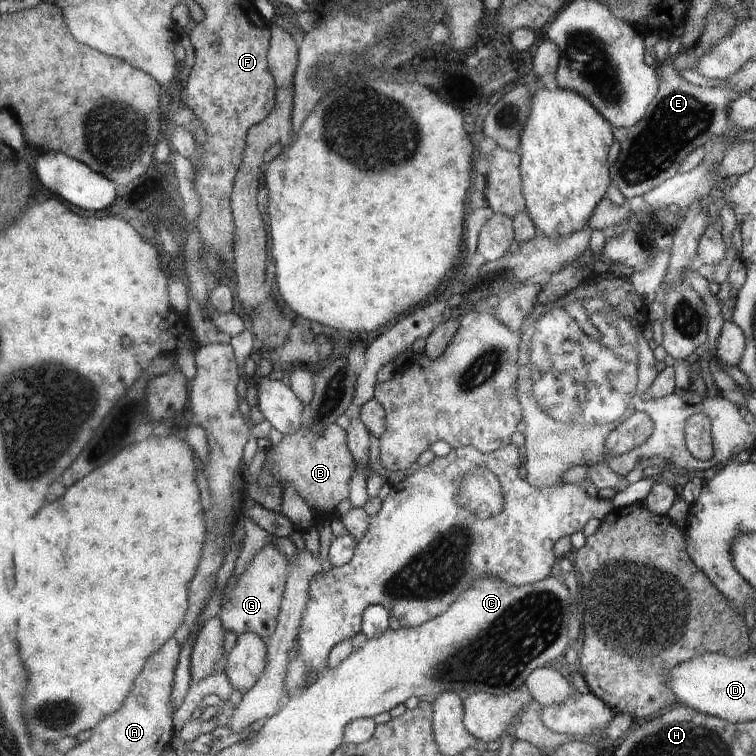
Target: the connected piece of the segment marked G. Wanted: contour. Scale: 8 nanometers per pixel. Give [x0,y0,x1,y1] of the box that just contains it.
[220,543,289,638]

